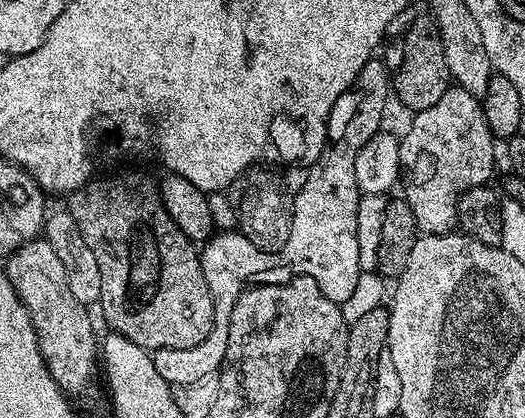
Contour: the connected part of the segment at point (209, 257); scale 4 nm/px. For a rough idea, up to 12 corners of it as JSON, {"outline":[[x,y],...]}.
{"outline":[[216,232],[200,250],[214,300],[202,344],[151,351],[168,385],[219,371],[230,312],[260,262],[244,259],[240,232]]}

